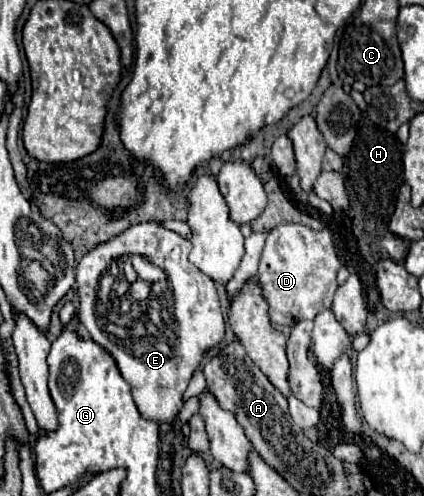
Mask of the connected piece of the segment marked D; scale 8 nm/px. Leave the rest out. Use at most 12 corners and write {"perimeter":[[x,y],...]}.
{"perimeter":[[281,224],[259,262],[273,326],[331,308],[329,230]]}

